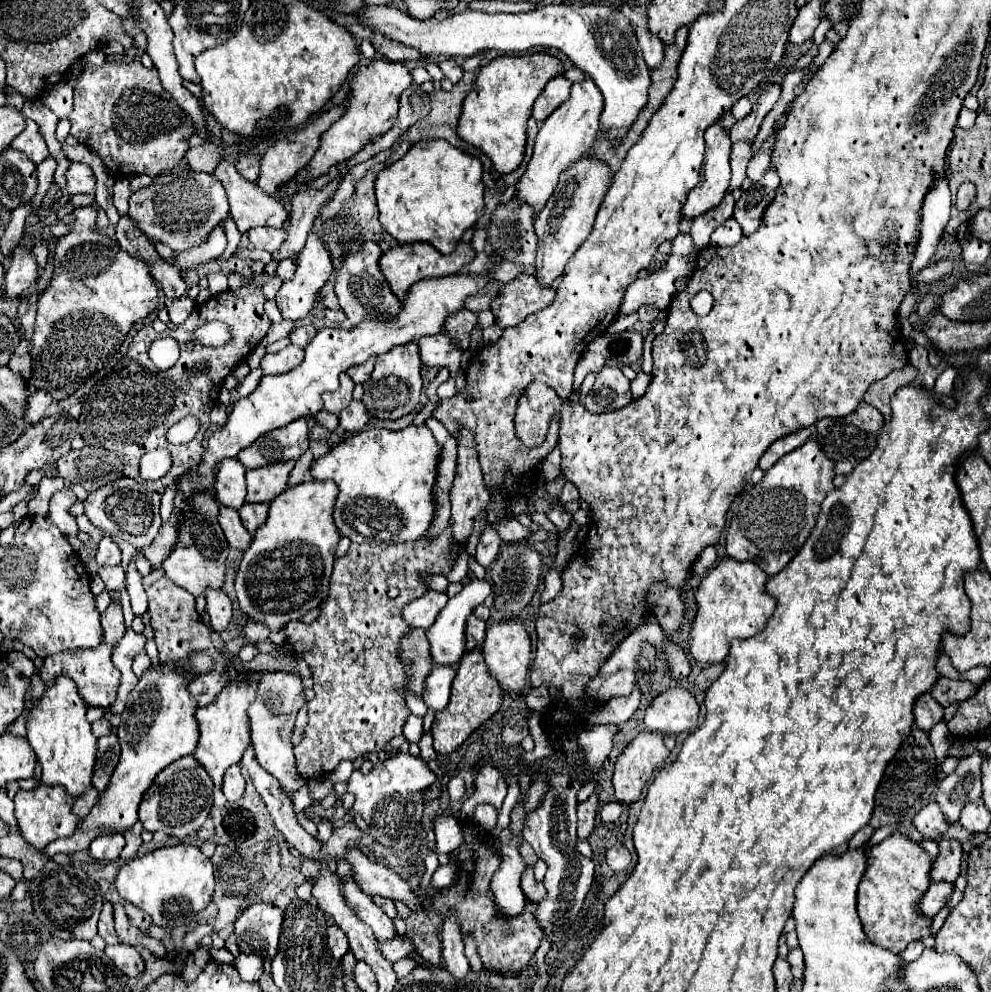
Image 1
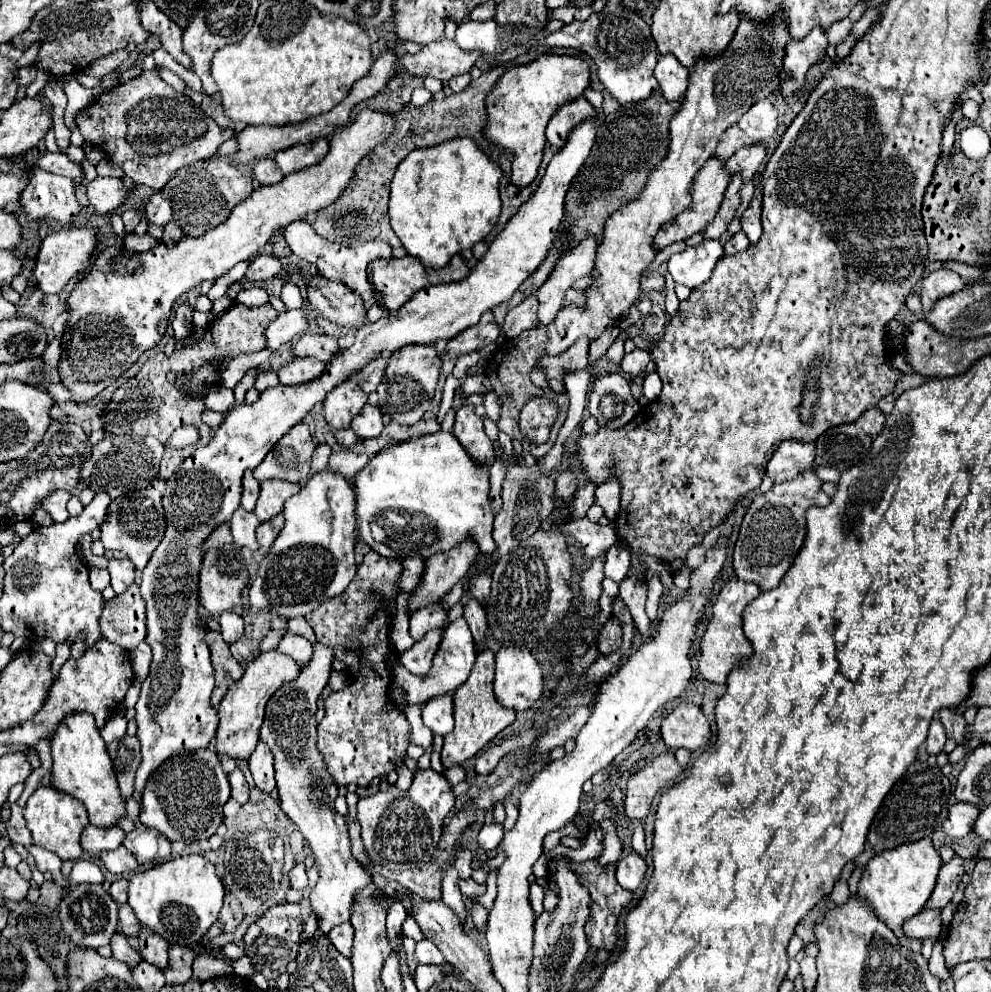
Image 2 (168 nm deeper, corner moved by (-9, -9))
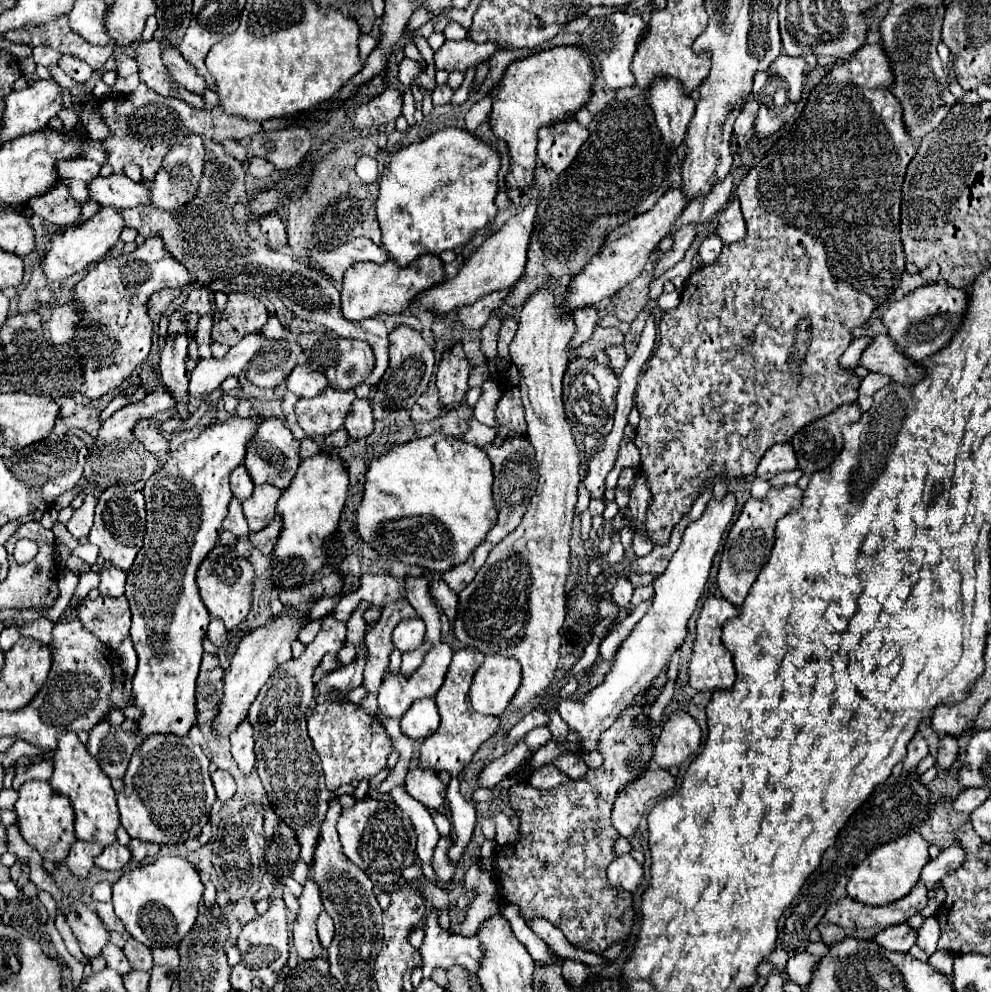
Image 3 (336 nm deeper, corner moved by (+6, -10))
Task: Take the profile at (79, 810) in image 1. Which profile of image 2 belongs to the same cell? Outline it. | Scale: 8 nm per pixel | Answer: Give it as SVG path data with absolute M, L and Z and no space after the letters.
M87 825L81 833L81 847L91 853L91 855L99 855L101 851L107 849L117 849L121 845L125 837L125 831L119 829L117 825L111 827L95 827L95 825Z

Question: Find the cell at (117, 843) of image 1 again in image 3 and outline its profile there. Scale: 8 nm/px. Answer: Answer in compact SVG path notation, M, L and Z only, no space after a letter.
M116 842L108 848L104 848L104 852L96 858L96 866L102 870L122 870L128 866L130 858L132 858L130 850Z

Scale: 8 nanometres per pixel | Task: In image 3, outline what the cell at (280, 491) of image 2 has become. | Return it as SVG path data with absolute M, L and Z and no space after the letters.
M262 484L262 486L256 486L254 494L242 502L250 532L258 532L272 522L272 518L276 516L276 502L280 494L282 494L280 488Z

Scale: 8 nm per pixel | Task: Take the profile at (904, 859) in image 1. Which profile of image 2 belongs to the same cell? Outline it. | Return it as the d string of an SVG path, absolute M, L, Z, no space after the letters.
M919 839L919 841L913 841L913 843L903 843L903 845L897 845L893 849L877 853L867 863L865 873L859 881L859 891L857 893L861 897L867 897L867 901L873 905L875 913L879 915L879 919L883 919L893 929L899 943L903 947L915 951L915 953L921 951L923 939L909 939L907 935L903 935L901 925L903 925L903 921L911 919L913 915L917 915L925 907L927 899L933 893L935 879L937 879L937 873L939 873L941 865L943 865L943 861L941 861L939 853L933 849L931 841L929 839Z

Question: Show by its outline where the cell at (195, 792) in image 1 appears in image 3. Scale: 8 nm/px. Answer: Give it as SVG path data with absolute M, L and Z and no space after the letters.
M148 736L140 748L136 748L122 778L124 788L116 796L124 830L132 838L156 844L178 844L198 838L216 798L208 766L208 756L200 746L192 744L188 736Z

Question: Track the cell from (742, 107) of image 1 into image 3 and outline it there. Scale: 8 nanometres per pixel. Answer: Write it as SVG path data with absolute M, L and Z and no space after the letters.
M750 100L744 110L738 114L736 118L736 124L734 124L734 134L736 136L746 136L750 130L752 130L752 124L756 120L756 114L758 114L758 104L756 100Z

